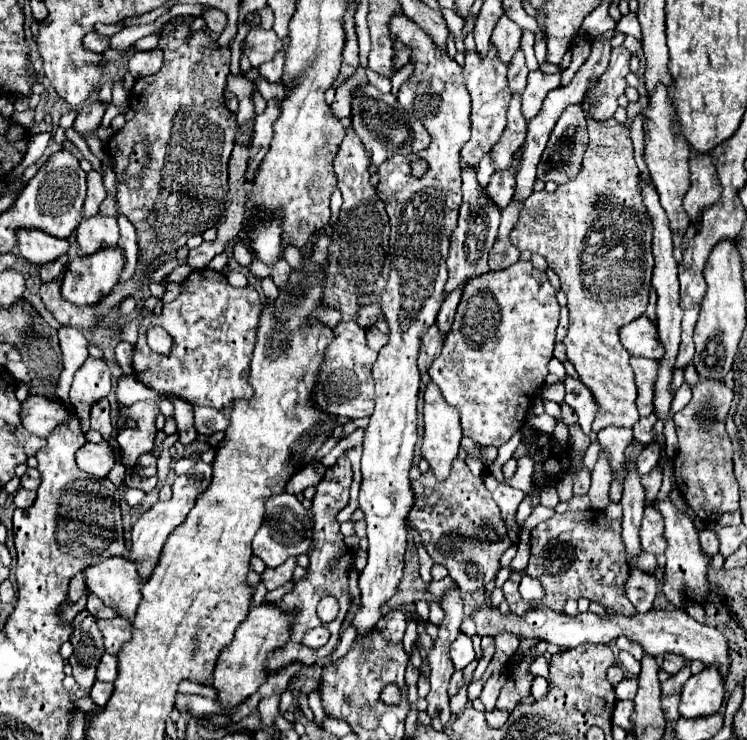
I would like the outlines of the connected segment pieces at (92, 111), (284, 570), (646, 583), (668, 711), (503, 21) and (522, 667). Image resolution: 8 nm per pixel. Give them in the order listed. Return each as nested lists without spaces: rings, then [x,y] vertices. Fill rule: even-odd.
[[[86,102],[74,122],[74,130],[84,136],[84,134],[96,134],[100,122],[102,122],[102,116],[106,112],[106,104],[100,104],[100,102]]]
[[[292,556],[282,566],[278,566],[278,568],[266,568],[264,574],[262,574],[262,580],[264,580],[266,588],[268,590],[274,590],[274,588],[282,586],[284,582],[292,580],[292,574],[294,574],[294,568],[296,566],[298,566],[298,558]]]
[[[632,570],[632,576],[628,578],[628,598],[636,606],[638,612],[652,610],[652,602],[656,598],[656,578],[652,574],[644,574],[640,570]]]
[[[668,694],[668,696],[662,696],[660,702],[662,702],[664,716],[666,716],[668,720],[678,720],[678,718],[680,718],[680,716],[678,716],[678,696]]]
[[[504,12],[492,32],[492,44],[498,48],[498,56],[500,60],[504,60],[506,64],[512,60],[514,52],[520,46],[520,38],[522,38],[522,28],[508,18],[508,14]]]
[[[524,658],[516,664],[506,666],[506,682],[504,682],[498,702],[496,702],[498,710],[506,710],[512,714],[512,710],[530,694],[532,680],[536,678],[534,674],[530,674],[532,662],[534,662],[534,658]]]

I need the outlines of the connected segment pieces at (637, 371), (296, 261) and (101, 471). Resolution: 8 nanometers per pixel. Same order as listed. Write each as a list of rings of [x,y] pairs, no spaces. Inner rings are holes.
[[[630,358],[630,366],[636,376],[636,386],[638,386],[638,412],[640,416],[650,416],[654,412],[652,396],[654,396],[654,382],[656,382],[656,360],[648,358]]]
[[[288,242],[288,244],[283,252],[283,258],[290,264],[292,269],[300,268],[302,261],[301,252],[292,242]]]
[[[86,442],[76,452],[76,462],[80,470],[104,478],[116,464],[116,450],[108,442],[100,442],[100,444]]]

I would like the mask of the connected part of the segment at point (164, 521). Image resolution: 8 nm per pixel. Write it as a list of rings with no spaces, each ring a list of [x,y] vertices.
[[[198,462],[188,474],[184,476],[178,476],[172,484],[172,498],[168,502],[156,502],[150,510],[146,510],[138,522],[132,526],[132,548],[130,548],[130,560],[136,562],[138,566],[138,572],[142,578],[148,578],[152,574],[152,570],[156,568],[156,562],[162,554],[162,548],[170,536],[170,532],[180,526],[186,518],[186,514],[190,512],[196,496],[200,492],[204,492],[208,488],[212,480],[212,466],[206,464],[206,462]]]

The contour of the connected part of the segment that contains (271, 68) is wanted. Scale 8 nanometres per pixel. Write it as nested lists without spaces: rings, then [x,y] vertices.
[[[278,52],[274,60],[258,66],[258,72],[264,80],[268,82],[278,82],[282,78],[282,68],[284,68],[284,52]]]

